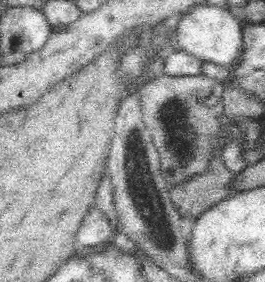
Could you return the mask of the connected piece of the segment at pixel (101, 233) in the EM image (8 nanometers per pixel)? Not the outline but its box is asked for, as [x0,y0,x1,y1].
[75,205,111,251]

